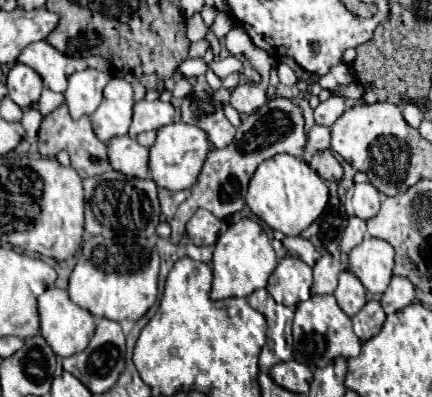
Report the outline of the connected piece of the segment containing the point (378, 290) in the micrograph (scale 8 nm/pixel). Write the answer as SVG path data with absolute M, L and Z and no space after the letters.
M367 236L349 252L349 272L353 272L371 294L383 294L391 280L393 246Z

